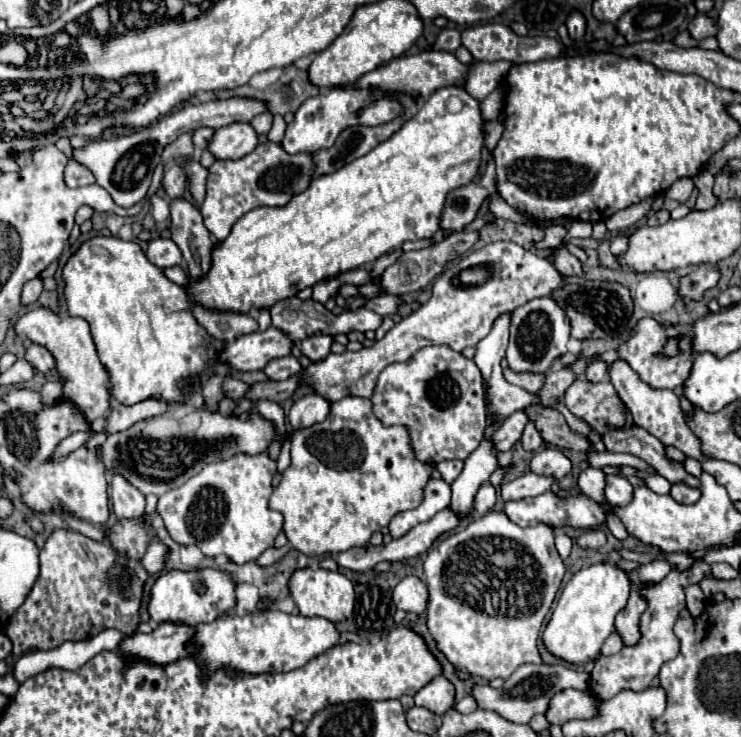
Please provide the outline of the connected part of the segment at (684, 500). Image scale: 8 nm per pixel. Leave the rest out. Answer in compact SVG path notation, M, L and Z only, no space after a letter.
M674 484L670 496L680 504L694 504L700 498L700 490L694 490L694 488L684 486L684 484Z

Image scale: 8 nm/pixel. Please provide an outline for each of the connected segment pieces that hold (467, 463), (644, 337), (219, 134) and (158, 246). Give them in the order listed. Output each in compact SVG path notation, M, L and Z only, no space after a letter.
M484 438L482 444L464 460L462 474L450 484L452 486L452 504L450 508L460 516L472 512L474 508L474 494L478 492L480 484L488 482L490 474L496 470L498 460L492 444Z
M650 316L646 318L640 318L638 324L632 328L630 336L626 342L622 342L618 348L616 348L616 358L618 360L624 360L630 364L630 368L640 376L642 382L650 384L652 388L670 388L670 390L678 390L686 376L690 374L690 368L692 368L692 362L694 362L694 350L692 350L692 338L682 334L678 338L678 354L666 358L662 356L662 348L666 346L666 342L670 340L668 336L668 328L670 324L664 324L664 322L658 322Z
M234 122L234 124L228 124L228 126L218 128L214 132L214 140L210 140L210 148L208 150L212 152L212 156L216 160L240 160L242 156L250 154L256 148L256 144L258 144L258 136L252 130L252 126L246 124L246 122Z
M154 238L154 240L150 240L148 248L146 248L146 258L154 266L158 266L158 268L168 268L168 266L184 264L180 248L172 240L166 240L166 238Z

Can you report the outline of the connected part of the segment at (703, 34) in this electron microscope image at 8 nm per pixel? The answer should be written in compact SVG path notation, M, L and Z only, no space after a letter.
M698 14L696 18L690 20L688 24L688 34L694 38L694 40L704 40L708 36L716 36L718 28L714 24L712 18L708 18L706 14Z

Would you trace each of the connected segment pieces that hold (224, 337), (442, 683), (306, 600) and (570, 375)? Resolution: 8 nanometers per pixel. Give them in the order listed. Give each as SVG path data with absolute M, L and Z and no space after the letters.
M200 306L192 308L196 322L210 334L216 344L230 342L238 336L250 334L258 330L258 322L248 314L234 314L234 312L212 312Z
M436 676L414 698L416 698L416 706L428 708L430 712L442 716L454 706L454 684L448 682L444 676Z
M322 568L294 570L290 576L288 590L290 590L290 596L296 602L302 616L322 616L330 622L342 622L354 610L354 586L340 572L330 572L330 570L322 570Z
M554 368L554 370L550 370L550 372L546 374L546 378L544 378L542 388L536 392L540 404L542 404L544 408L546 408L546 406L550 408L552 404L560 402L562 396L564 396L564 392L566 392L566 388L568 388L574 380L576 380L576 374L574 374L572 370L568 370L568 368Z

